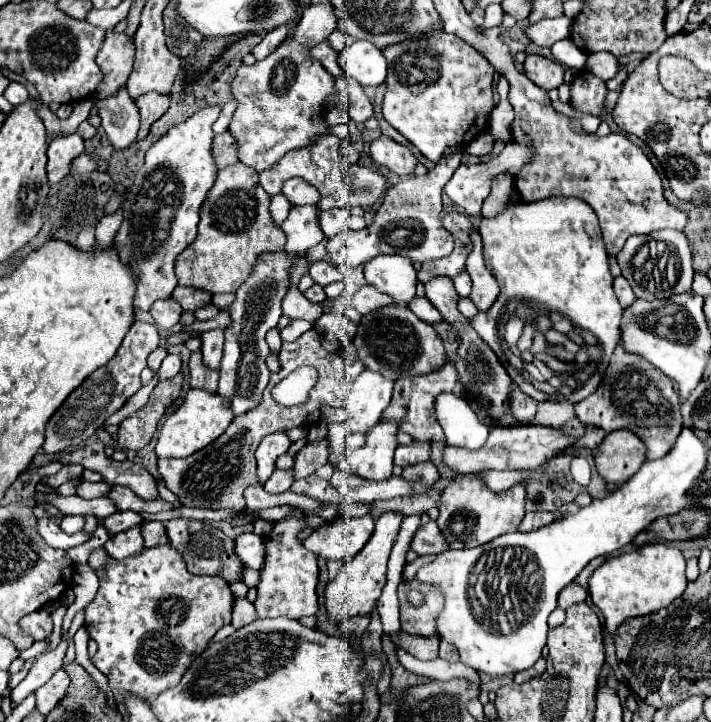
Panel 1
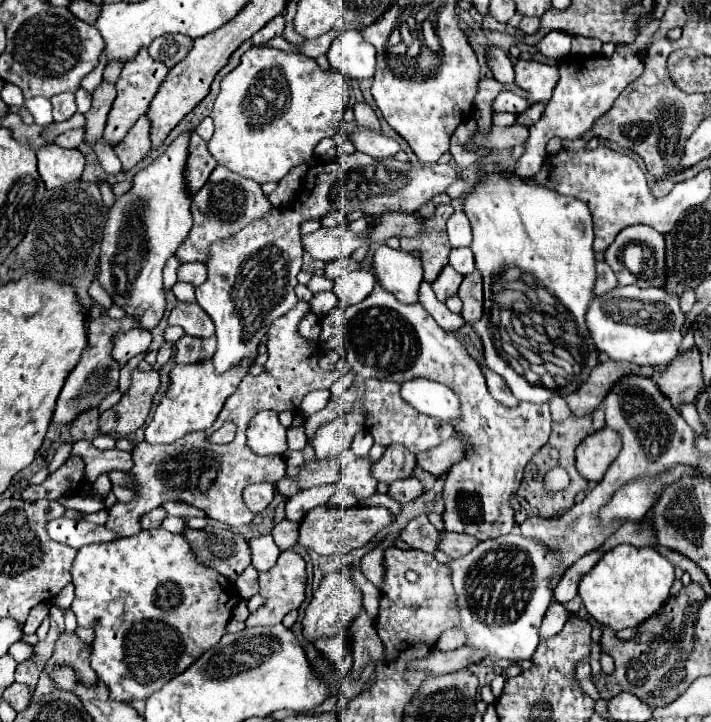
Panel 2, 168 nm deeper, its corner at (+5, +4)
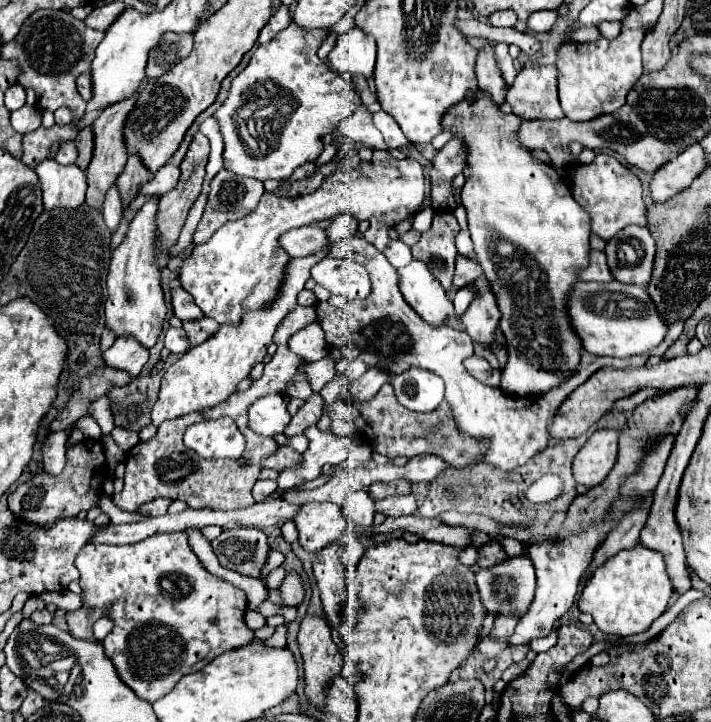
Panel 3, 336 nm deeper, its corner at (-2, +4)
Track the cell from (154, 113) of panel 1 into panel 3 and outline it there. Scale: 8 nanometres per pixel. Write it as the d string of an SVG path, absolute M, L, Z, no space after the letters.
M131 156L127 160L127 166L117 180L117 188L119 188L123 208L127 208L131 204L131 200L135 200L135 196L139 194L139 186L149 182L151 178L153 178L153 174L141 164L141 160L137 156Z

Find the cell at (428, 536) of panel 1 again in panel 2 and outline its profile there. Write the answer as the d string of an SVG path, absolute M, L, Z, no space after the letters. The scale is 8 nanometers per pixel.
M440 532L440 544L438 548L448 554L450 558L460 558L468 550L472 550L478 544L476 538L468 534L456 534L456 532Z

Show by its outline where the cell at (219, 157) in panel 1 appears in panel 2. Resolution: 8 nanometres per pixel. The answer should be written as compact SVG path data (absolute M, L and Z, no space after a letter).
M192 134L190 138L190 156L188 156L188 186L192 192L198 192L210 172L216 168L216 160L212 160L212 154L208 154L208 142L202 140L198 134Z

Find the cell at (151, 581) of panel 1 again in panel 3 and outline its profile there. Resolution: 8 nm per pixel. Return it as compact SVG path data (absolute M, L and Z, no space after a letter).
M173 532L173 534L157 534L153 538L147 538L143 542L137 542L137 544L131 544L131 546L111 546L111 544L99 544L99 542L89 542L81 548L81 552L77 554L77 560L75 560L75 566L77 570L81 572L81 588L83 588L83 606L87 608L103 608L103 606L109 606L109 612L107 616L115 622L113 630L105 636L103 640L103 646L105 646L105 654L111 658L119 678L141 698L141 700L147 700L147 702L155 702L157 698L165 696L171 686L177 684L179 678L183 678L185 674L191 674L195 670L201 670L205 664L209 664L215 656L227 652L227 650L233 650L233 648L239 648L243 644L249 644L253 640L253 632L247 628L243 616L245 616L245 610L247 610L247 596L243 590L235 588L233 584L209 574L203 564L199 562L199 558L195 556L195 552L191 550L189 542L187 542L187 532Z

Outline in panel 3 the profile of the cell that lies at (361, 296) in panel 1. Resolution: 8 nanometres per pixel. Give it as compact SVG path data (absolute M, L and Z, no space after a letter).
M325 256L311 268L311 278L331 294L345 296L347 300L363 300L371 292L367 270L361 264L345 258L339 260Z

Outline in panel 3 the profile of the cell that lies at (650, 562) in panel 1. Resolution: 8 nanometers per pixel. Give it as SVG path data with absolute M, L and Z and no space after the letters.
M637 544L635 548L611 556L593 572L577 600L577 606L581 612L593 616L601 632L625 638L649 630L649 626L665 612L671 594L673 590L665 572L663 556Z

